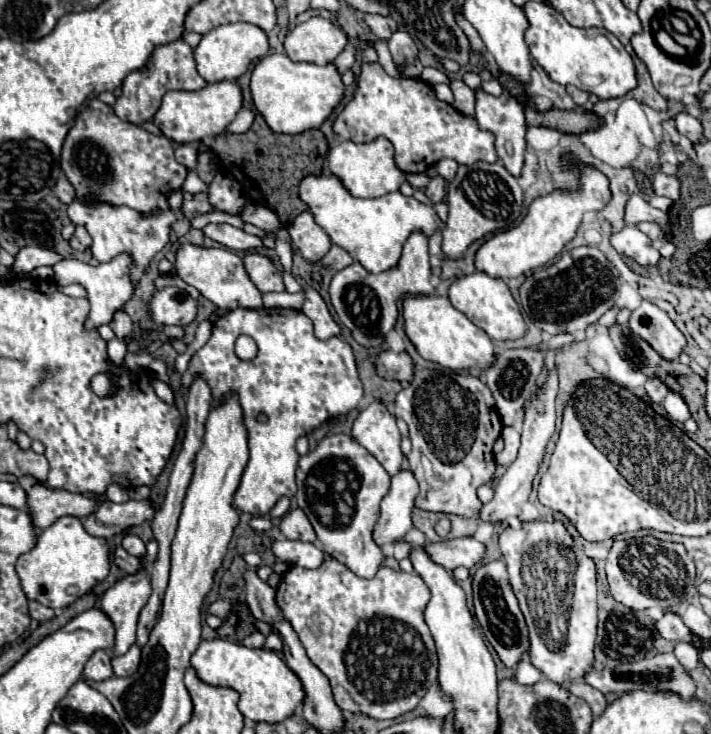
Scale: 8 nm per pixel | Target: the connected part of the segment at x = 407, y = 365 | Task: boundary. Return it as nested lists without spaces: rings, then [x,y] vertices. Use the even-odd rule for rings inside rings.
[[[381,351],[375,357],[375,371],[383,379],[395,379],[395,381],[411,381],[413,375],[413,361],[407,353],[393,353],[393,351]]]

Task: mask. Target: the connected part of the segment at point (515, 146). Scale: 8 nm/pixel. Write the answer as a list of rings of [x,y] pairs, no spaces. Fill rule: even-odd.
[[[475,89],[475,119],[477,119],[481,129],[491,131],[495,135],[497,155],[501,157],[503,165],[507,167],[507,171],[511,171],[511,175],[519,177],[521,169],[523,169],[525,131],[527,131],[527,123],[525,123],[525,115],[523,115],[523,105],[515,97],[511,97],[511,95],[507,95],[503,99],[503,97],[487,95],[483,89]]]

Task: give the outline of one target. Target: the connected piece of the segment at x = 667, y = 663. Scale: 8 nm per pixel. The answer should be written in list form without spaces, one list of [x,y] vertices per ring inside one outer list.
[[[673,653],[655,655],[655,659],[641,659],[639,663],[623,663],[615,669],[603,669],[603,671],[589,669],[583,679],[585,679],[585,683],[599,689],[601,693],[615,693],[615,695],[621,695],[623,691],[633,691],[633,689],[643,689],[643,691],[665,691],[665,689],[669,689],[669,691],[675,691],[683,697],[695,695],[695,681],[679,665],[679,661],[675,659]]]

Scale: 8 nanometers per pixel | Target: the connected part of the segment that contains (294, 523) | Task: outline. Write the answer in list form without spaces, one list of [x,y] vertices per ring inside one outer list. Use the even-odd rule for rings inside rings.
[[[291,509],[289,513],[285,513],[283,519],[281,519],[281,523],[279,523],[279,529],[291,541],[295,541],[295,539],[309,541],[309,543],[317,541],[315,531],[313,531],[307,515],[301,509]]]

